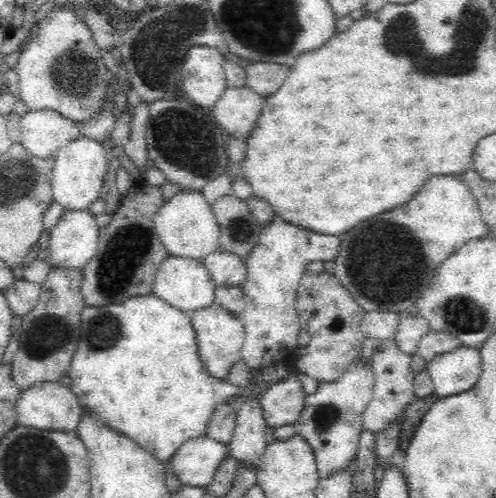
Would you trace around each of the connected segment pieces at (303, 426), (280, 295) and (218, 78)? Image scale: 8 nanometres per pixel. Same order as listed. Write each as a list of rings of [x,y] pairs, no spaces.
[[[360,350],[350,359],[344,372],[336,380],[317,380],[316,390],[304,393],[302,411],[293,424],[294,434],[310,445],[319,481],[344,474],[356,458],[364,434],[364,410],[372,398],[373,377],[372,357],[364,355]]]
[[[275,218],[261,230],[258,243],[253,246],[250,255],[244,261],[245,280],[241,283],[244,294],[246,310],[241,316],[245,338],[241,350],[242,358],[248,372],[253,375],[256,371],[275,365],[276,363],[289,363],[291,352],[298,347],[297,335],[300,320],[294,311],[294,290],[300,282],[300,272],[308,260],[330,260],[336,254],[339,235],[318,234],[301,228],[295,228]]]
[[[207,44],[187,48],[182,58],[181,78],[187,96],[211,107],[227,85],[219,48]]]

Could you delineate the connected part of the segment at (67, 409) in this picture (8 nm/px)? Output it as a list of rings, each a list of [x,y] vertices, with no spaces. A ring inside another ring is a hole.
[[[56,381],[21,391],[15,410],[18,424],[37,429],[74,431],[81,422],[76,397]]]

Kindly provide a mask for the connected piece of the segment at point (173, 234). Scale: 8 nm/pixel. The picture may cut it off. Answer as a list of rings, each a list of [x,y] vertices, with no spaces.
[[[181,191],[171,196],[156,212],[153,229],[169,257],[199,262],[218,251],[217,224],[199,191]]]

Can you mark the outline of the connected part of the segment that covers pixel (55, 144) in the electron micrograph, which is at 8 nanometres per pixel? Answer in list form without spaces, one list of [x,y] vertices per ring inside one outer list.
[[[51,110],[26,112],[19,117],[18,141],[38,158],[55,157],[58,149],[82,136],[81,130]]]

